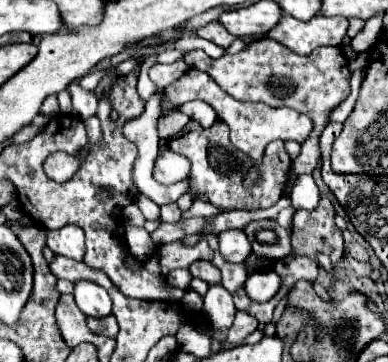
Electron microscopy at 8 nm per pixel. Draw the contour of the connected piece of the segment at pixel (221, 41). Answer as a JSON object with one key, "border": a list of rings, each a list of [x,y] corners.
{"border":[[[211,22],[211,24],[203,26],[203,28],[199,28],[199,30],[197,30],[197,36],[201,36],[201,38],[205,38],[205,40],[217,44],[217,46],[221,46],[223,50],[227,50],[233,43],[233,40],[235,40],[235,36],[231,36],[231,34],[223,28],[221,22]]]}

